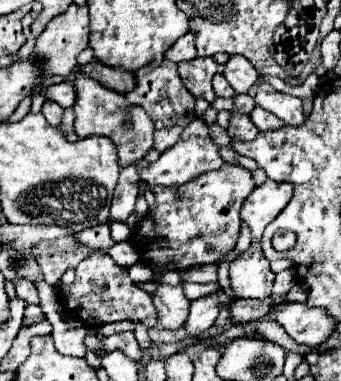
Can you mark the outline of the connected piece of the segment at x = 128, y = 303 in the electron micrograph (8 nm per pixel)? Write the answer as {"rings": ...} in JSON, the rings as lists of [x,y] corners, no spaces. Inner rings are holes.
{"rings":[[[94,251],[94,255],[86,257],[76,271],[76,279],[70,287],[60,289],[60,297],[64,301],[66,311],[80,319],[84,325],[90,325],[96,329],[98,325],[112,323],[112,321],[134,321],[134,323],[148,323],[148,329],[156,327],[156,307],[146,291],[136,287],[128,275],[128,269],[118,267],[110,255],[104,251]]]}

